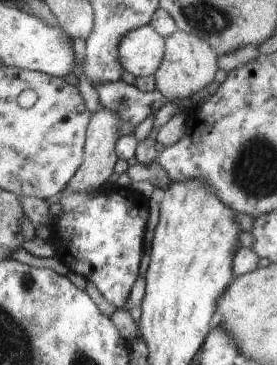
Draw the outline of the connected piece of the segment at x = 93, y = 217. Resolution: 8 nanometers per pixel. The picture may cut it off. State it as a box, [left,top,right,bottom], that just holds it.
[48,187,150,310]

